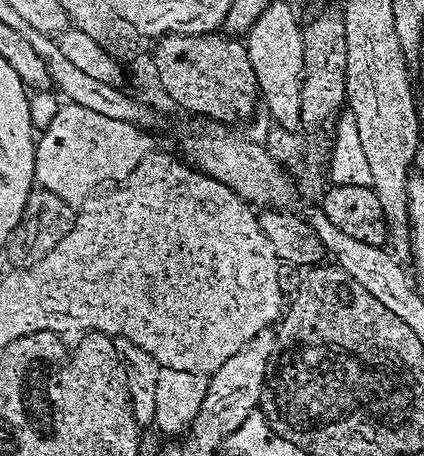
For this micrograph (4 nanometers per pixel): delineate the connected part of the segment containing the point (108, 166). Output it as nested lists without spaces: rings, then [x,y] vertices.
[[[63,103],[63,106],[51,117],[51,122],[43,129],[43,134],[38,134],[33,145],[33,177],[42,188],[55,192],[57,196],[66,198],[68,192],[75,185],[78,177],[86,173],[103,173],[107,183],[115,183],[128,177],[147,155],[143,152],[143,132],[139,125],[130,125],[121,119],[108,119],[106,115],[97,115],[97,111],[89,111],[89,107]]]

